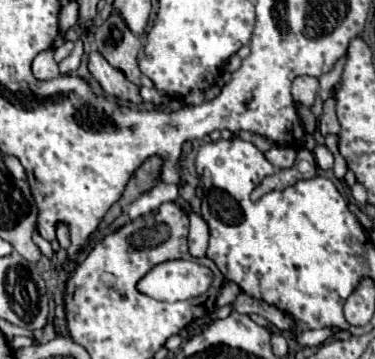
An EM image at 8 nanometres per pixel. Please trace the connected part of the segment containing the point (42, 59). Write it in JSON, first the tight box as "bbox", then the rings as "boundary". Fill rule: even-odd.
{"bbox":[31,50,59,80],"boundary":[[[43,50],[35,56],[33,60],[33,66],[31,66],[31,72],[35,78],[39,80],[51,80],[51,78],[57,78],[59,76],[59,68],[57,68],[57,62],[53,60],[53,50]]]}

